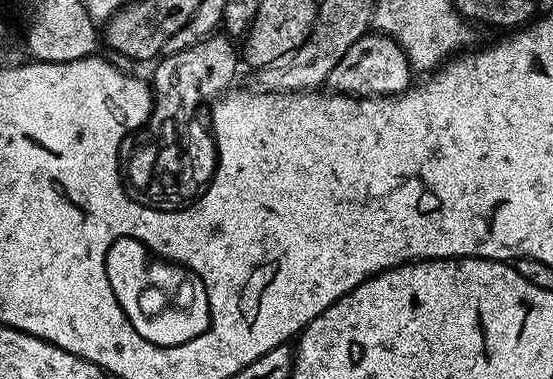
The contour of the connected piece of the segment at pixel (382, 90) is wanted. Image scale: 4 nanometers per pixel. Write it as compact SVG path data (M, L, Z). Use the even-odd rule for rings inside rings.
M368 33L349 45L349 53L337 61L333 73L329 73L326 86L332 92L356 97L399 95L412 86L411 76L411 63L398 41L387 35Z

